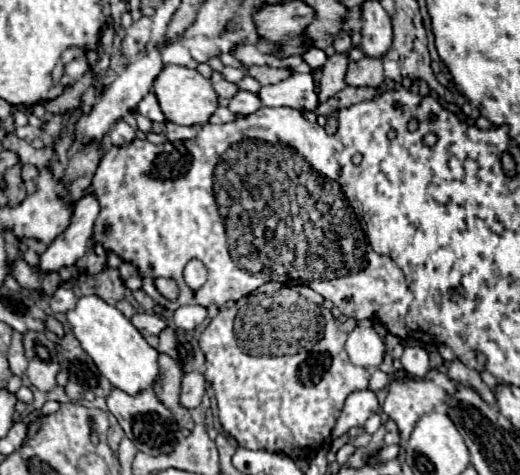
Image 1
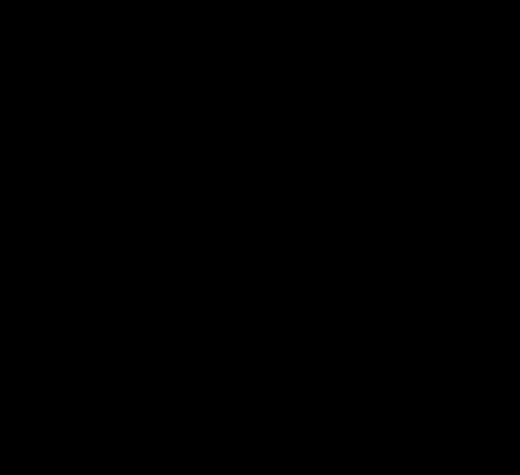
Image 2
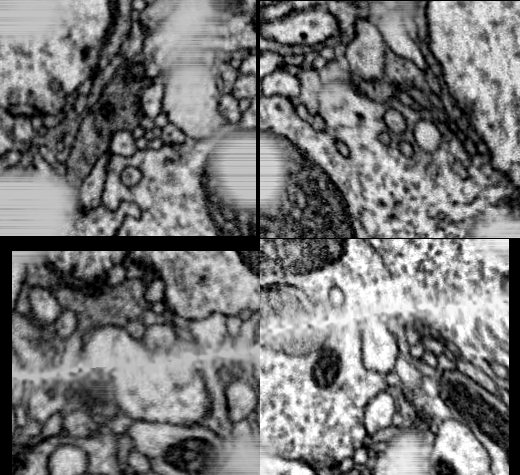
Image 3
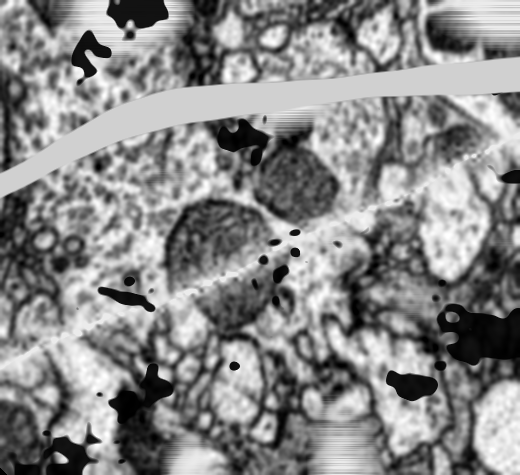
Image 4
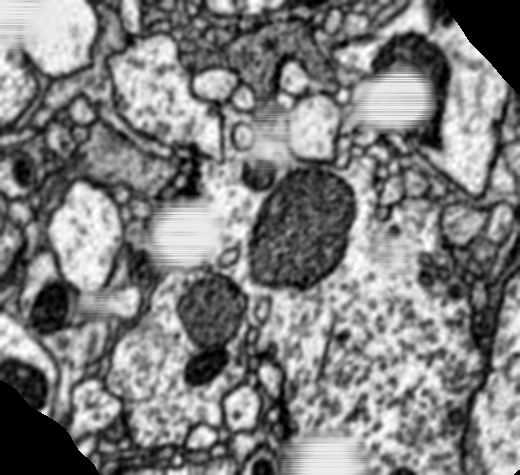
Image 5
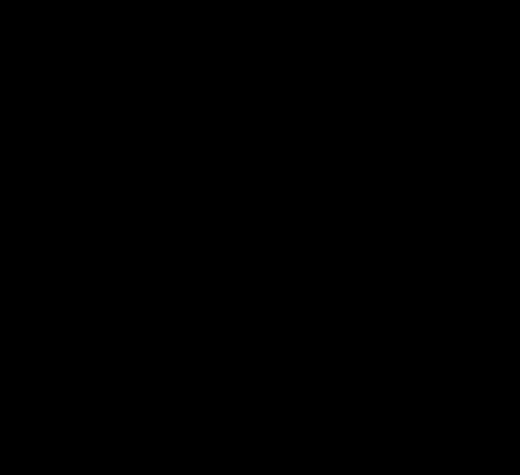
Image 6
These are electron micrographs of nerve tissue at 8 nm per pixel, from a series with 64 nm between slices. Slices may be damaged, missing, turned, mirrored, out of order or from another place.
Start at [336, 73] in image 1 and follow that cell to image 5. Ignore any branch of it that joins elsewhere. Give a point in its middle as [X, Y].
[393, 192]

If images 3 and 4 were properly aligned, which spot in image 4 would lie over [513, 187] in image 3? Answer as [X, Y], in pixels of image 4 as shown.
[7, 130]

